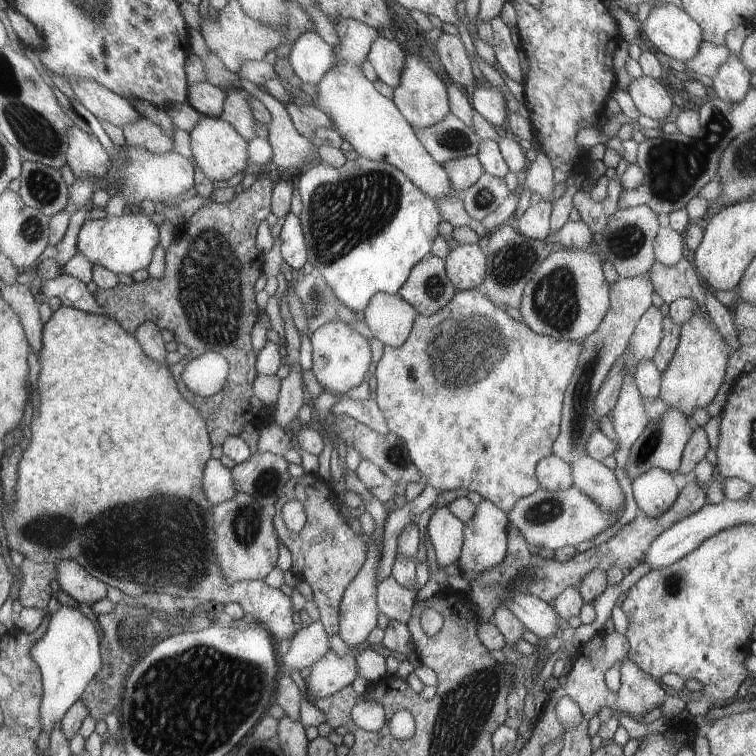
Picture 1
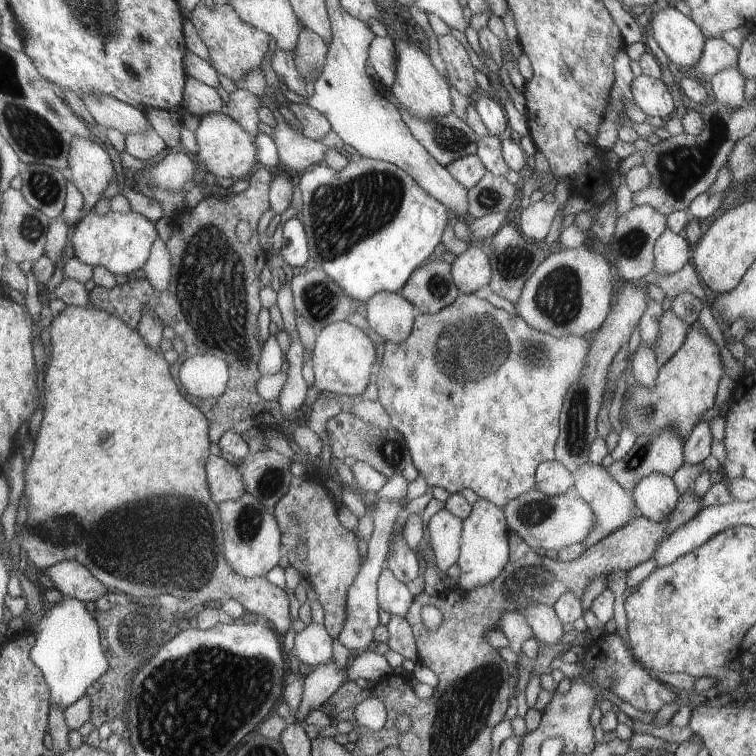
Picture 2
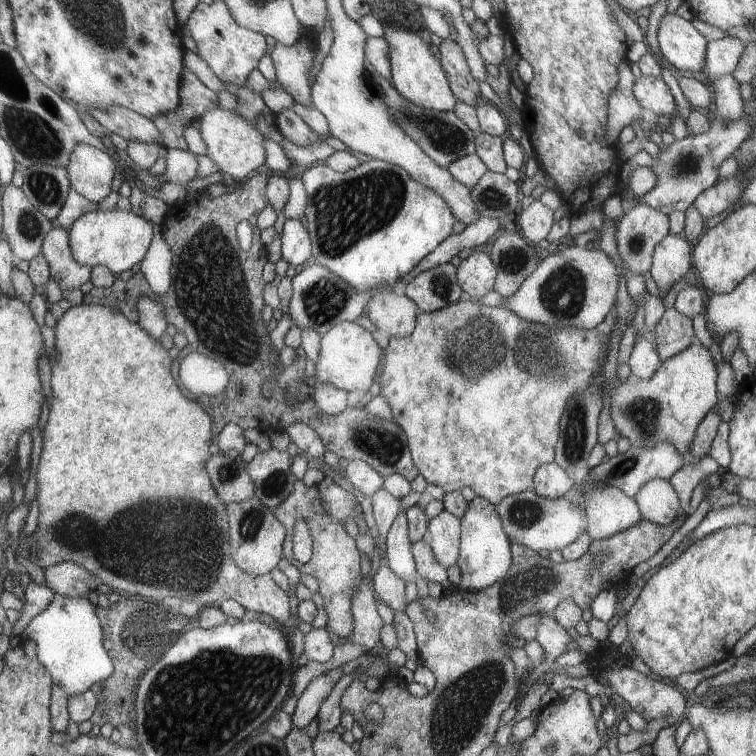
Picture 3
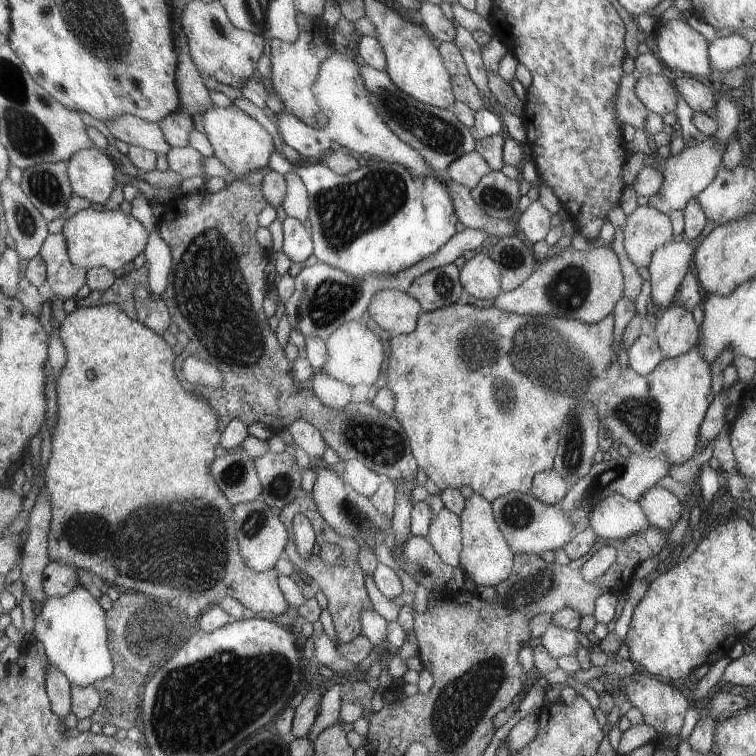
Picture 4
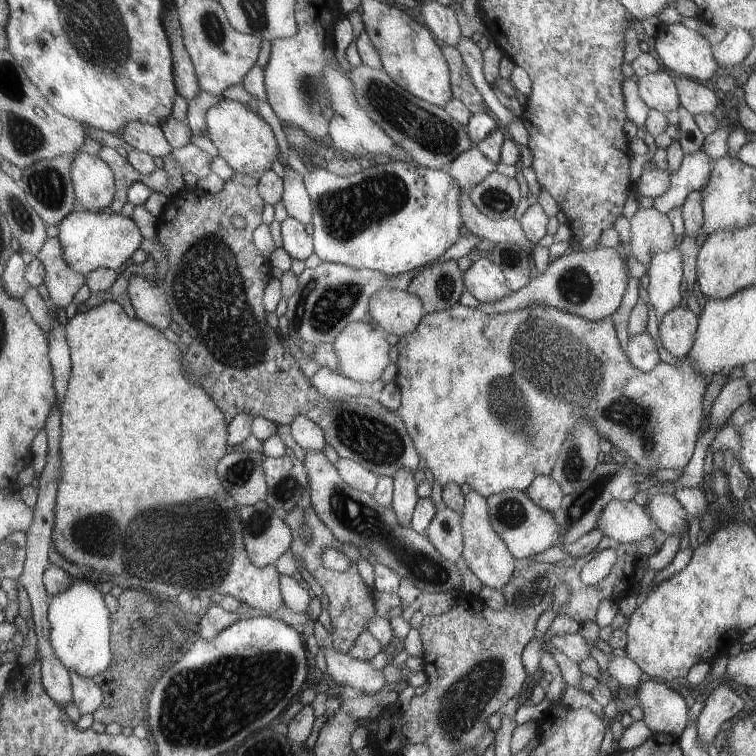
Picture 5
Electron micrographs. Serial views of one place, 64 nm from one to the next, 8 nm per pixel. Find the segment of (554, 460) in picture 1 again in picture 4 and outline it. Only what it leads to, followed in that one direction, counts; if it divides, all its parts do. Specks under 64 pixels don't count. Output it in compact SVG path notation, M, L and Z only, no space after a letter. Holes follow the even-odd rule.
M553 468L542 470L534 475L533 486L530 487L529 493L533 494L548 506L554 506L561 502L568 494L569 488L566 480Z

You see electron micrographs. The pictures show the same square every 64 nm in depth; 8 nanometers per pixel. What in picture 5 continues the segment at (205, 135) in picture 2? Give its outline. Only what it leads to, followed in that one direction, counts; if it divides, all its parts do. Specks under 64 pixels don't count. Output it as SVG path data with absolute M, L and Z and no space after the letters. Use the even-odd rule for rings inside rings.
M224 98L206 112L208 136L218 148L219 155L235 172L242 174L266 172L278 160L278 142L274 136L274 130L258 113L238 100Z

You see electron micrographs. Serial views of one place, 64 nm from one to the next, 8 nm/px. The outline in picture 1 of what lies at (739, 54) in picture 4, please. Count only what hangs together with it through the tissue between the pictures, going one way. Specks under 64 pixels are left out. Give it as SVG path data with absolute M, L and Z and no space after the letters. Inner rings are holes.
M704 41L700 51L691 60L684 62L687 74L698 74L698 76L714 77L714 74L721 67L721 64L727 60L729 54L727 46L714 45Z

